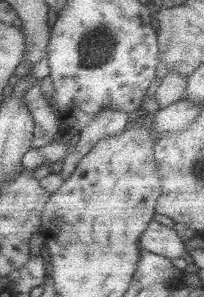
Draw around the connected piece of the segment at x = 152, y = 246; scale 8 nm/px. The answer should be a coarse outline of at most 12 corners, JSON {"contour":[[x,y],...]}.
{"contour":[[147,223],[139,250],[169,258],[187,254],[173,227]]}

